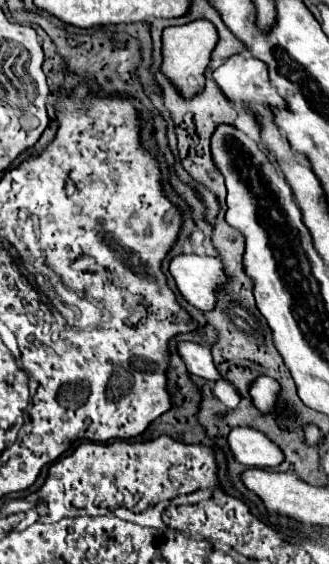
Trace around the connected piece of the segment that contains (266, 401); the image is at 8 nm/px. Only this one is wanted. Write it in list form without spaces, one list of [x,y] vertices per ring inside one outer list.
[[[259,376],[251,382],[249,386],[249,396],[253,406],[261,412],[261,414],[271,414],[277,408],[277,400],[279,400],[279,382],[271,380],[269,376]]]

